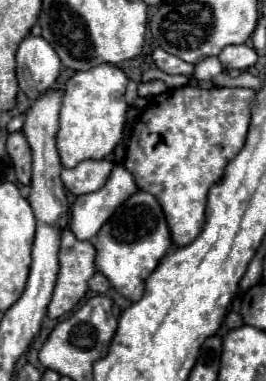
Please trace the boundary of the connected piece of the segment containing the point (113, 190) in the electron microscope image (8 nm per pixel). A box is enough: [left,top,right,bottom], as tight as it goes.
[70,163,138,241]

